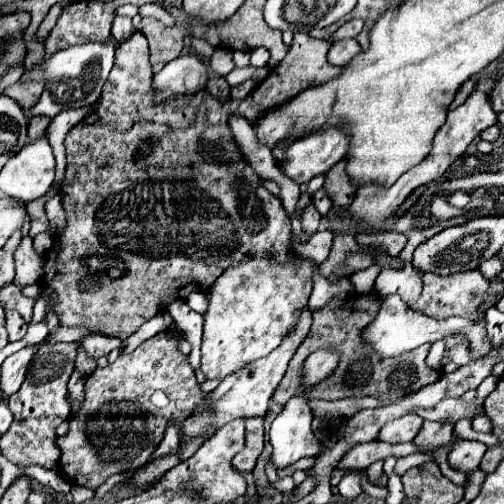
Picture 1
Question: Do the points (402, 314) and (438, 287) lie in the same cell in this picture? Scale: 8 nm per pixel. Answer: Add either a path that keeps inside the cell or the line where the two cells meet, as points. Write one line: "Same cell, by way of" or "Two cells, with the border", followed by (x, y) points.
Two cells, with the border (410, 305), (413, 310), (421, 312), (425, 316), (430, 316), (435, 320), (463, 317), (478, 321)

